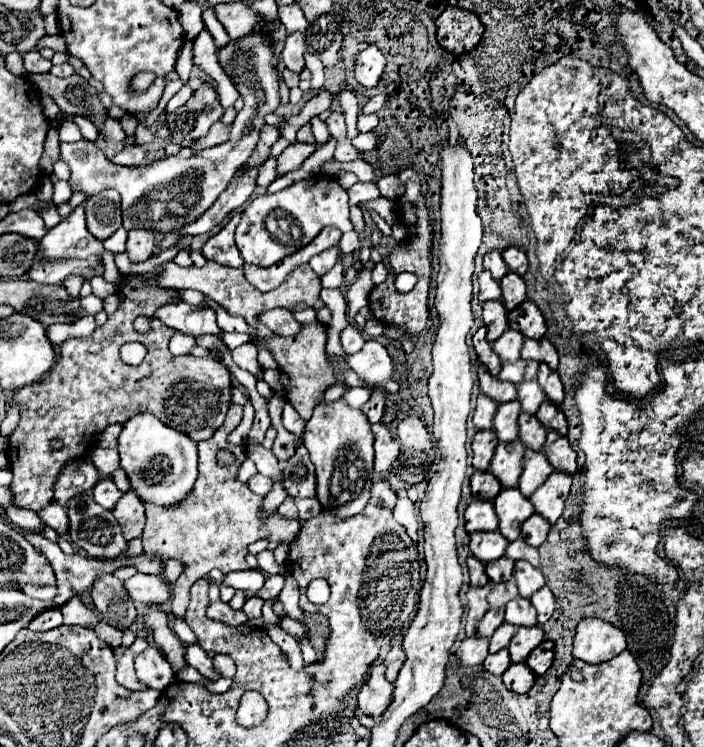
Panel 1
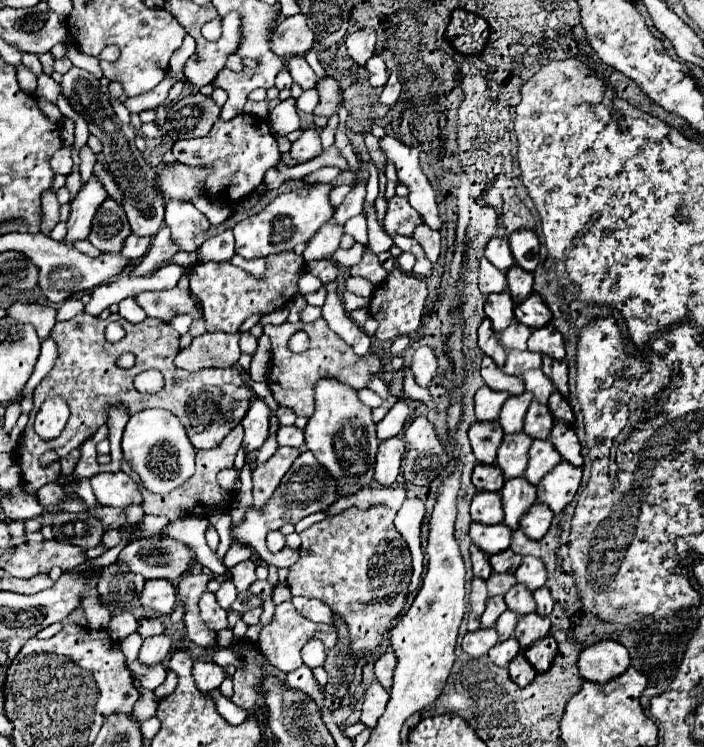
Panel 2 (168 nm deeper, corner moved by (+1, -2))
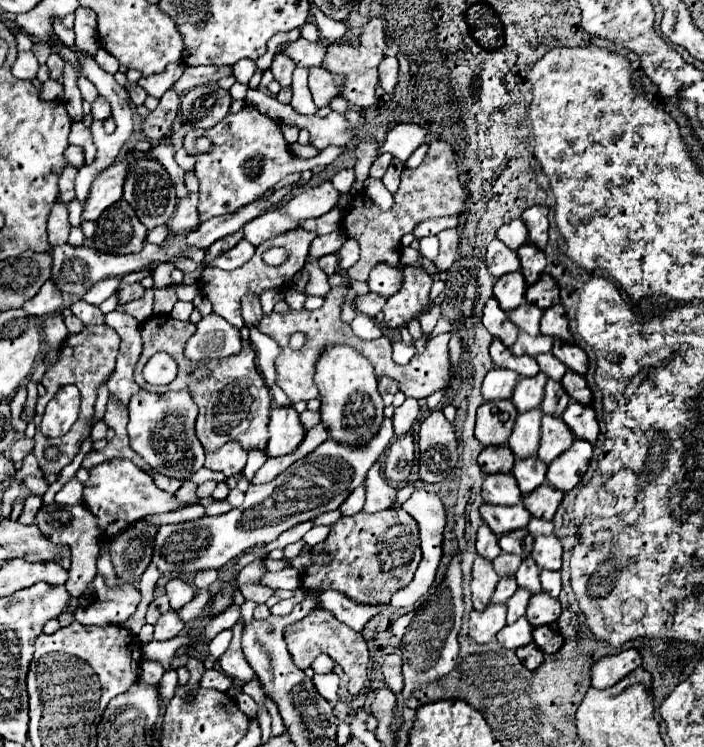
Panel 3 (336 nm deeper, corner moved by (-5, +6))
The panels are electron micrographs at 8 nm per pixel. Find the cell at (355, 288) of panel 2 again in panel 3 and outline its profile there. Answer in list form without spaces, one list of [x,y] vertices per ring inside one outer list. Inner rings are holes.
[[[378,263],[372,271],[370,271],[370,291],[374,293],[380,293],[382,297],[392,297],[394,291],[400,289],[400,283],[402,283],[402,275],[400,275],[400,265],[396,267],[390,267],[386,263]]]

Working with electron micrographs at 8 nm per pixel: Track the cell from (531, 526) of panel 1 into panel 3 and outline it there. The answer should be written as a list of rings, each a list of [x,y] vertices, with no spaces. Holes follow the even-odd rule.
[[[542,483],[542,485],[538,487],[538,491],[528,493],[528,495],[522,499],[522,503],[524,503],[524,507],[526,507],[534,517],[552,519],[554,513],[556,513],[556,509],[558,509],[558,505],[560,505],[560,501],[562,501],[562,497],[564,497],[562,491],[554,489],[554,487],[548,485],[548,483]]]

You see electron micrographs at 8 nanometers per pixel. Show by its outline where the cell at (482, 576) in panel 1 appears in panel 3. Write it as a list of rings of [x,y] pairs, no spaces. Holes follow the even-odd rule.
[[[482,523],[478,529],[478,539],[476,539],[476,551],[480,555],[484,555],[486,559],[494,559],[496,555],[500,555],[500,545],[498,545],[498,535],[486,525]]]

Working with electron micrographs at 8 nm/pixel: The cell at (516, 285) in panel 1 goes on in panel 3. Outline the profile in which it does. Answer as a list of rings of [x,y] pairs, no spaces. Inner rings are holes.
[[[526,243],[518,249],[518,257],[522,263],[522,273],[524,273],[526,285],[536,283],[540,279],[540,275],[544,273],[544,267],[546,267],[544,251],[540,251],[534,243]]]

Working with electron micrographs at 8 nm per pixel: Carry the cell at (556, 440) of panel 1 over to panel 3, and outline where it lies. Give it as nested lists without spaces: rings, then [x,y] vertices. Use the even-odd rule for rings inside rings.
[[[570,401],[570,407],[562,413],[562,419],[566,421],[566,425],[574,431],[574,435],[578,439],[584,439],[584,441],[590,441],[590,443],[596,441],[598,421],[596,421],[596,413],[594,413],[592,405],[584,407],[582,403]]]

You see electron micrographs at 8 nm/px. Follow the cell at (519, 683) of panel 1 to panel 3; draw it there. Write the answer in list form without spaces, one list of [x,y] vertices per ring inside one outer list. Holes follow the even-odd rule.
[[[528,643],[526,647],[516,649],[516,655],[528,669],[536,669],[544,661],[544,653],[536,647],[536,643]]]

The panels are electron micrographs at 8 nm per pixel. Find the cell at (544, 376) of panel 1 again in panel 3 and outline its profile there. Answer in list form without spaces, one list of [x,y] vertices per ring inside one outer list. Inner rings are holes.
[[[556,339],[552,353],[564,365],[568,365],[568,369],[572,369],[572,371],[576,371],[580,375],[584,375],[588,371],[588,357],[586,357],[584,349],[580,349],[578,345],[570,345],[570,343],[564,343],[562,339]]]

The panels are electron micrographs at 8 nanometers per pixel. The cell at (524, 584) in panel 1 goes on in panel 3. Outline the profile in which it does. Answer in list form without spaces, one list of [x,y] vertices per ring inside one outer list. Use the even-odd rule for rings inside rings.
[[[546,535],[534,541],[532,557],[540,569],[558,571],[562,565],[562,545],[556,535]]]

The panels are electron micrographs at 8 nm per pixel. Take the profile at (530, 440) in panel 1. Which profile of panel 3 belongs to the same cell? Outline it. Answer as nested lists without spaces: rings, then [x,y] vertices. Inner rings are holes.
[[[548,379],[546,391],[544,391],[544,401],[540,405],[542,413],[560,417],[564,413],[564,409],[568,407],[568,403],[570,403],[570,395],[564,391],[562,383],[554,381],[554,379]]]

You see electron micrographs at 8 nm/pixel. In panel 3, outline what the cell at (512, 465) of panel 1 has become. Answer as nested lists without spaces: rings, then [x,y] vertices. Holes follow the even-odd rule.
[[[540,409],[526,411],[526,413],[518,415],[518,419],[514,423],[514,431],[508,439],[508,445],[514,451],[516,459],[530,457],[538,451],[538,445],[540,445],[540,419],[542,419]]]

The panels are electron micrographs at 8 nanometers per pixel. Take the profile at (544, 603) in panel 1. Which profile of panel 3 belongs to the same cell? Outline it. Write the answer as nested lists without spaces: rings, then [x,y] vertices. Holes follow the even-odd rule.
[[[542,571],[540,573],[540,581],[542,581],[542,589],[548,595],[552,595],[552,597],[558,597],[560,595],[560,589],[562,589],[560,571]]]

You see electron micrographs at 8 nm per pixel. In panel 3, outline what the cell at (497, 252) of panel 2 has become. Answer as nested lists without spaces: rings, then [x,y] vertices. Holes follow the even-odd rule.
[[[512,219],[510,223],[502,225],[496,235],[500,241],[504,241],[510,249],[516,251],[518,247],[522,247],[528,241],[528,227],[522,219]]]

